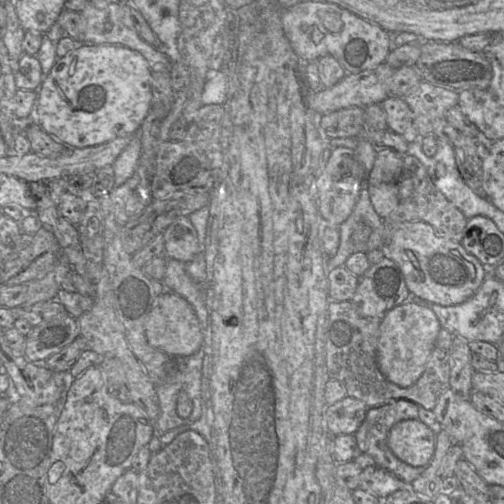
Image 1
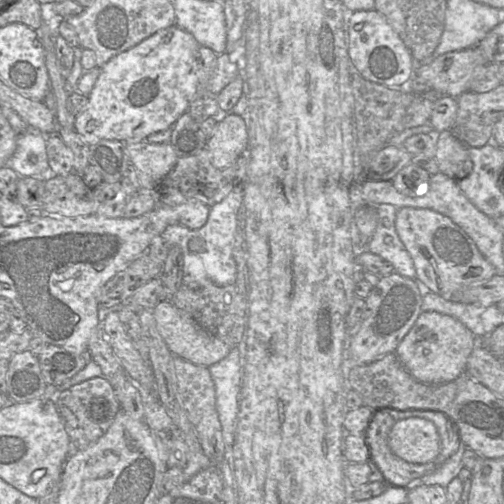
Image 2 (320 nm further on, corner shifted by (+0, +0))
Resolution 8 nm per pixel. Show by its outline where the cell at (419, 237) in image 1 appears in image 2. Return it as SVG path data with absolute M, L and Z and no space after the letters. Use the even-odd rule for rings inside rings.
M400 208L395 229L413 260L416 281L445 299L453 298L461 288L488 280L496 274L474 241L449 217L439 212L428 208Z

